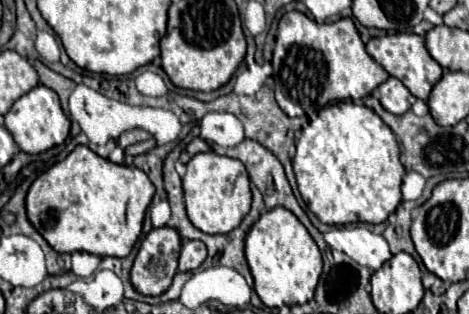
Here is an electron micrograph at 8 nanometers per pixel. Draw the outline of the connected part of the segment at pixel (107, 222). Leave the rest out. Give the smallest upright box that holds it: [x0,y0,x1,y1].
[26,145,154,257]

